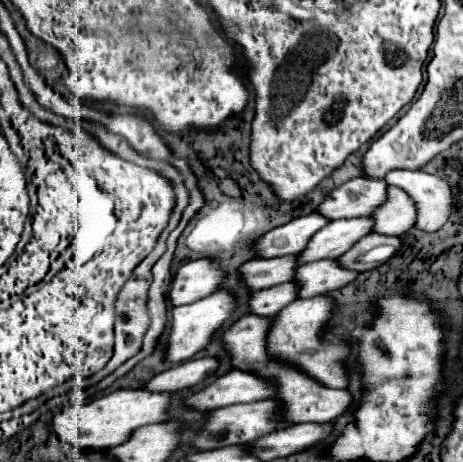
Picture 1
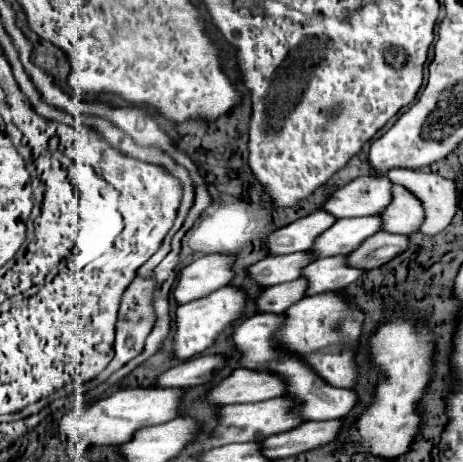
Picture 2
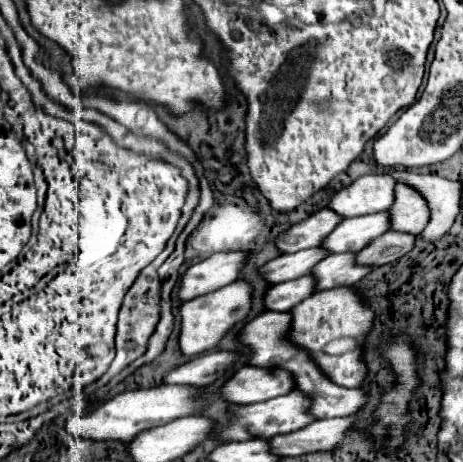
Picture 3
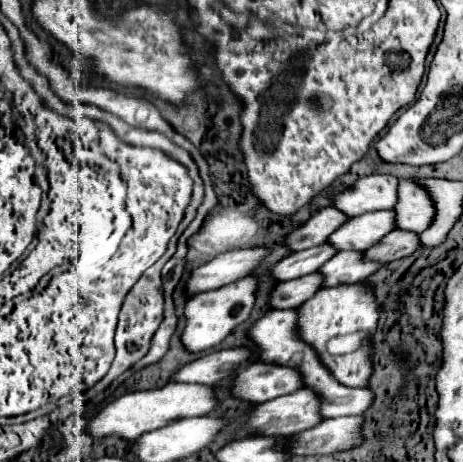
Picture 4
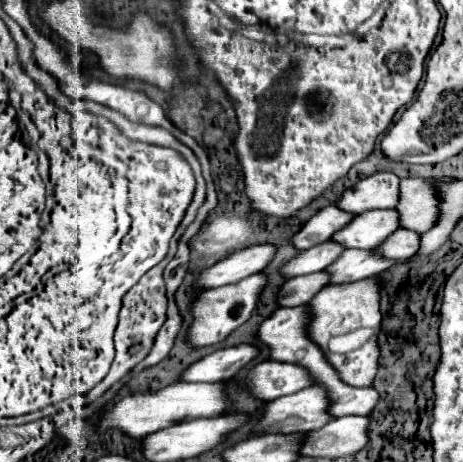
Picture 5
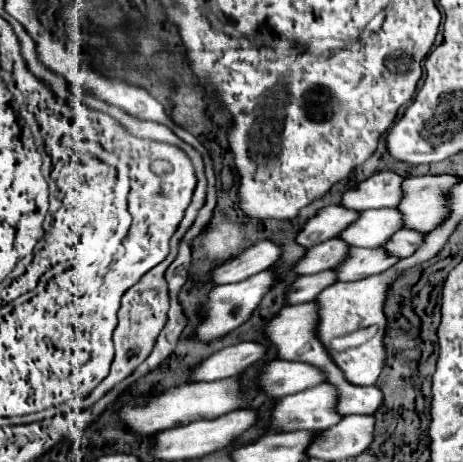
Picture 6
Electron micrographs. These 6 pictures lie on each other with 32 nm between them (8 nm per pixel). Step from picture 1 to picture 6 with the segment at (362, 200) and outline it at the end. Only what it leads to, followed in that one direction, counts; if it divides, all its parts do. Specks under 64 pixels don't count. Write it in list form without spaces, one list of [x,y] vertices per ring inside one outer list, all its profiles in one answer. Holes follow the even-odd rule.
[[[376,172],[364,182],[346,190],[342,196],[342,206],[356,208],[358,212],[370,208],[396,208],[404,198],[402,182],[404,176],[396,172]]]

